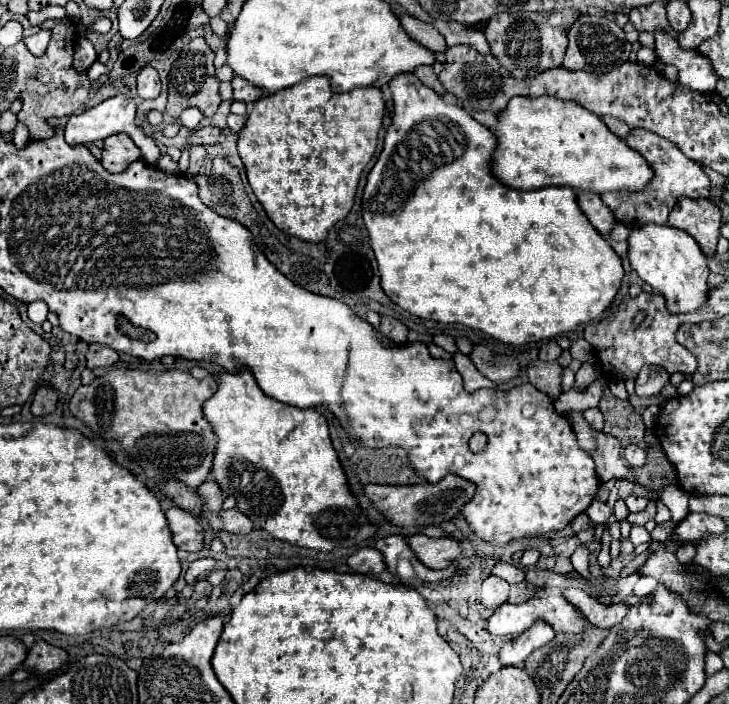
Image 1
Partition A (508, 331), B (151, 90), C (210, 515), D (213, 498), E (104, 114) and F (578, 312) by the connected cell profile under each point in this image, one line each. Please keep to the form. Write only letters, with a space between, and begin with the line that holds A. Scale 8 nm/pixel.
A F
B
C D
E

